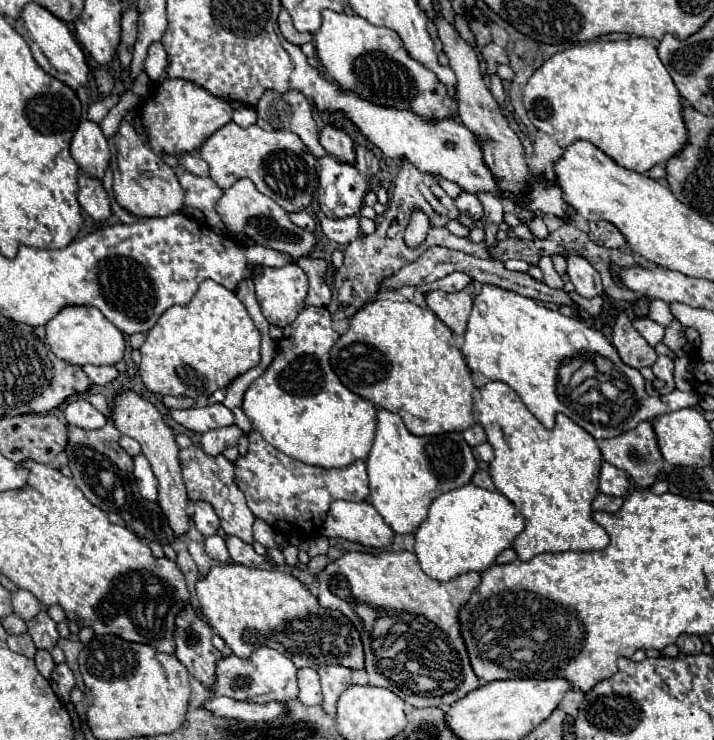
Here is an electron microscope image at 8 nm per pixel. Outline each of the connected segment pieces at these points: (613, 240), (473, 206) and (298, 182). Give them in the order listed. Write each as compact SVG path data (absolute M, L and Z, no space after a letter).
M597 220L597 222L589 222L589 238L603 248L623 248L627 242L623 238L623 234L607 220Z
M461 192L455 198L455 204L457 204L457 208L459 208L461 214L471 214L471 216L477 216L477 218L483 216L483 206L481 206L481 202L479 202L479 198L475 194Z
M229 122L211 134L199 152L209 164L211 178L223 190L233 186L239 178L249 178L257 190L263 190L265 196L271 196L271 200L275 200L287 212L301 212L313 200L313 190L317 186L317 158L311 156L301 138L293 132L267 132L259 126L239 128L235 122Z

